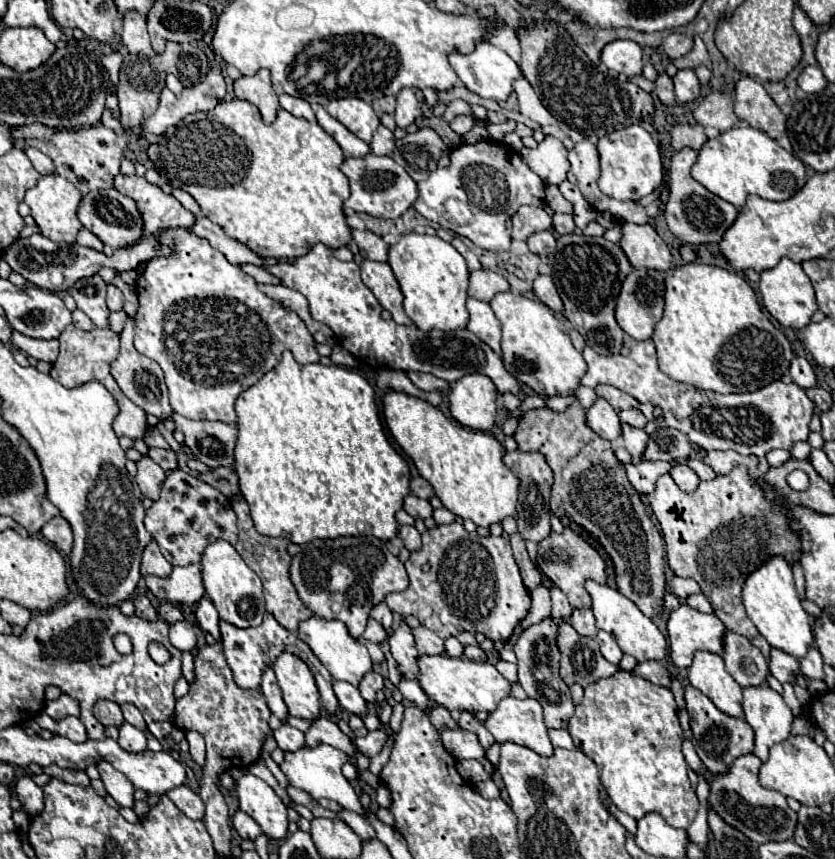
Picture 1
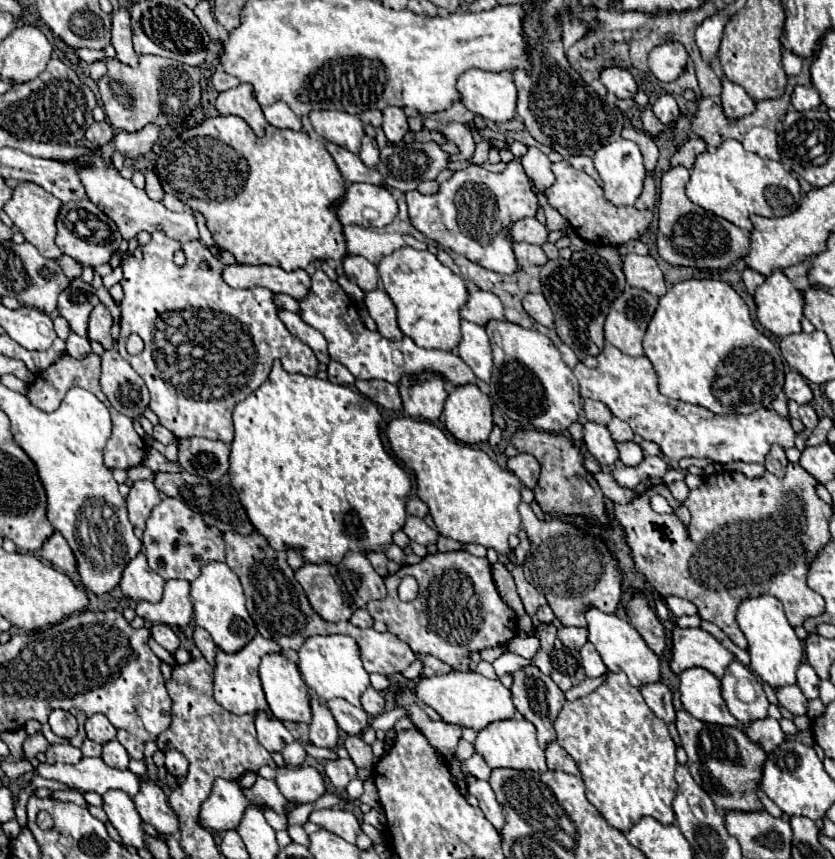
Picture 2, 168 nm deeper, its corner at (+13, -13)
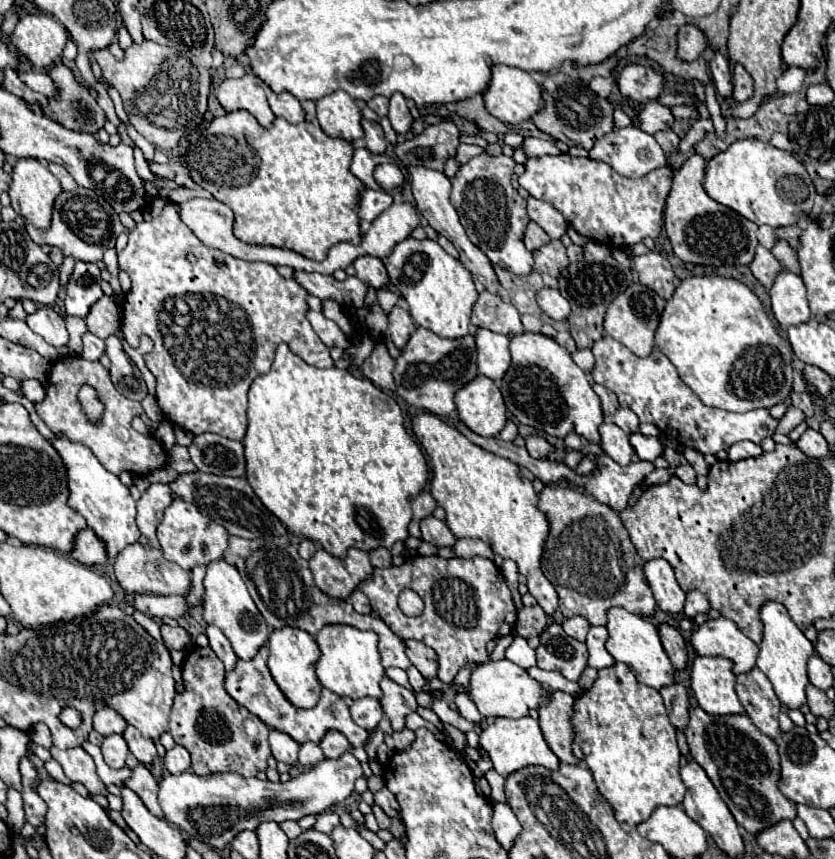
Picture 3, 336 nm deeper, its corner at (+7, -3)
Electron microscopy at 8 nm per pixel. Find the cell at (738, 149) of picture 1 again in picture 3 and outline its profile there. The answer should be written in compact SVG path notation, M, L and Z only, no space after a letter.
M757 138L733 142L725 152L711 158L707 162L707 178L703 184L707 194L719 204L729 206L757 226L767 224L771 228L797 224L801 216L811 212L817 196L809 172L791 152L779 150Z

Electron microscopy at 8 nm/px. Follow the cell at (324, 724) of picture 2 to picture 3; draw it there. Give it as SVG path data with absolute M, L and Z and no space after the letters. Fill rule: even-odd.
M263 646L263 650L259 650L259 654L255 658L251 658L249 662L243 662L239 660L235 670L233 672L227 672L225 676L225 690L227 694L239 702L241 706L245 706L251 714L255 714L259 720L263 720L269 728L275 728L275 730L281 730L285 734L289 734L297 744L303 744L303 742L315 742L319 744L321 740L321 750L327 758L339 758L343 756L345 752L349 752L349 746L347 746L347 740L351 744L351 748L363 748L369 740L369 732L351 724L351 716L345 708L345 716L331 716L333 712L333 706L323 698L315 708L309 708L309 710L299 710L297 706L293 706L287 696L279 690L279 686L275 684L269 668L267 668L267 646ZM329 730L337 730L337 732L331 732L327 734ZM327 734L327 736L325 736ZM341 734L345 734L345 738ZM325 736L325 738L323 738Z

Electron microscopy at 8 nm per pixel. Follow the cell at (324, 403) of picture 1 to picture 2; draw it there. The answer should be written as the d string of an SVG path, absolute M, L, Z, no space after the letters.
M279 360L273 362L273 370L267 382L263 382L255 392L251 392L243 402L235 406L235 412L233 412L235 438L231 442L231 454L229 454L229 480L241 500L241 506L245 508L249 516L249 522L269 542L271 548L275 550L293 548L293 550L299 550L307 562L333 562L333 564L337 564L337 560L341 560L341 556L345 556L345 552L349 550L363 552L363 554L371 550L387 552L387 548L391 546L391 534L395 530L401 530L405 524L405 516L407 516L405 500L411 490L411 480L409 480L409 474L401 470L401 466L385 452L383 442L379 438L379 420L381 420L381 414L377 406L363 394L353 392L347 386L333 384L329 380L321 380L317 376L309 378L303 374L289 374L281 368Z

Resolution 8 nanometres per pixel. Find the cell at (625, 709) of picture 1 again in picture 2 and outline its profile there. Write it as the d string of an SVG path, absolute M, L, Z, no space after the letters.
M609 672L607 682L601 684L591 694L567 702L563 710L559 712L559 718L555 722L557 732L557 744L575 760L577 768L581 770L583 782L587 786L585 794L587 800L601 812L601 816L623 834L629 832L633 824L637 824L641 818L651 816L663 826L675 824L675 812L673 812L673 796L677 794L677 782L675 782L675 742L671 740L667 732L667 724L653 714L653 710L645 704L641 692L629 684L627 676L623 672Z

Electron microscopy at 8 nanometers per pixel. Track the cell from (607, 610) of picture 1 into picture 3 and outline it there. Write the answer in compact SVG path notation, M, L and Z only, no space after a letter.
M611 608L609 610L609 622L607 622L607 630L609 630L609 640L607 640L607 652L617 660L627 664L637 680L645 686L651 686L655 690L661 690L663 686L671 686L675 684L675 668L669 660L669 656L665 654L661 640L659 640L659 632L657 626L653 626L647 618L631 614L623 608Z

